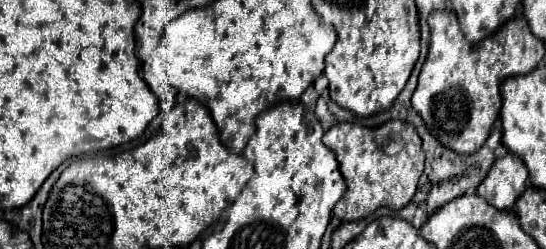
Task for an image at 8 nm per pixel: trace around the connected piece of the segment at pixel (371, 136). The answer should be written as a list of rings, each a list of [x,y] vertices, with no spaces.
[[[388,121],[374,129],[356,123],[336,123],[324,133],[322,141],[336,153],[348,185],[344,197],[334,205],[334,215],[338,219],[360,221],[378,207],[402,209],[414,197],[418,179],[424,171],[424,151],[422,139],[410,123]]]

